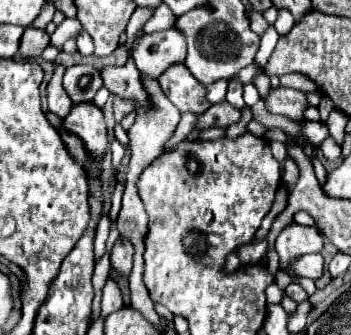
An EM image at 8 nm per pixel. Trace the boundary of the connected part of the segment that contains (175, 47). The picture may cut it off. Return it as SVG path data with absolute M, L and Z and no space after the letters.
M171 27L159 33L145 33L133 47L131 55L141 75L147 75L149 79L159 79L159 75L167 67L183 63L185 49L185 37L175 27Z

